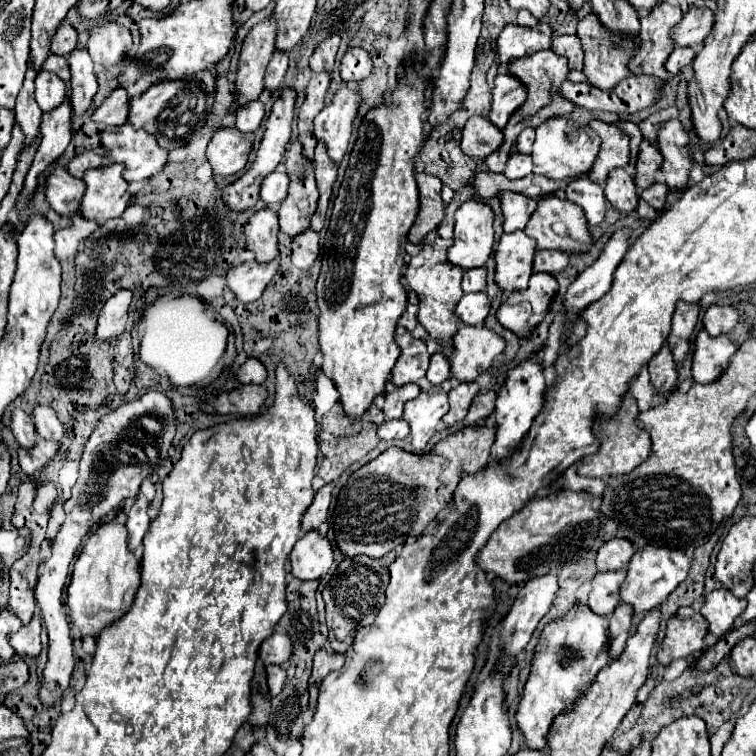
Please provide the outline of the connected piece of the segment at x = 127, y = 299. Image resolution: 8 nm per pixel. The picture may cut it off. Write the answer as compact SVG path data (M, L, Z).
M118 289L106 303L104 309L100 311L98 317L98 327L96 327L96 339L106 341L118 337L126 329L128 321L128 307L132 303L132 291L128 289Z

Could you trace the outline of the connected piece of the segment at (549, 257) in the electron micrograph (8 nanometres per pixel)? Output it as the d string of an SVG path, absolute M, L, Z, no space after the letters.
M538 251L534 257L534 271L544 271L544 273L560 273L562 269L568 267L570 255L566 255L566 251Z

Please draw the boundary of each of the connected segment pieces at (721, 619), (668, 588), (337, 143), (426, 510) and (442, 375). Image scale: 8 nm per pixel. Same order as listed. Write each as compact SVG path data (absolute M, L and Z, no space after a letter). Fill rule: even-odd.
M718 589L706 595L700 613L710 623L710 633L716 637L734 629L734 621L744 613L746 599L736 599L728 589Z
M646 545L634 553L628 565L628 577L620 587L620 599L624 603L630 603L636 615L644 615L666 601L666 597L688 577L690 567L692 567L692 555L686 555L686 551Z
M342 87L330 97L330 103L318 113L314 119L314 135L318 141L326 145L328 157L336 163L342 161L350 133L352 133L352 121L356 117L360 103L360 95L354 89Z
M468 425L460 427L456 433L450 433L446 439L438 441L428 453L408 453L400 447L388 447L380 457L358 469L348 483L342 487L336 507L334 507L334 533L336 543L346 557L368 555L368 557L384 557L388 551L396 549L406 541L406 537L418 537L424 527L444 511L452 493L464 473L476 473L478 469L488 465L490 449L496 439L496 427L486 425Z
M434 353L430 357L430 367L428 367L426 377L434 385L442 385L444 381L450 379L450 363L442 353Z

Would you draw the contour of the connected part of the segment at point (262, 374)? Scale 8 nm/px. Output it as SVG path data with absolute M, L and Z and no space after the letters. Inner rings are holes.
M248 357L248 361L236 371L236 377L240 383L264 383L266 375L268 375L266 367L256 357Z

